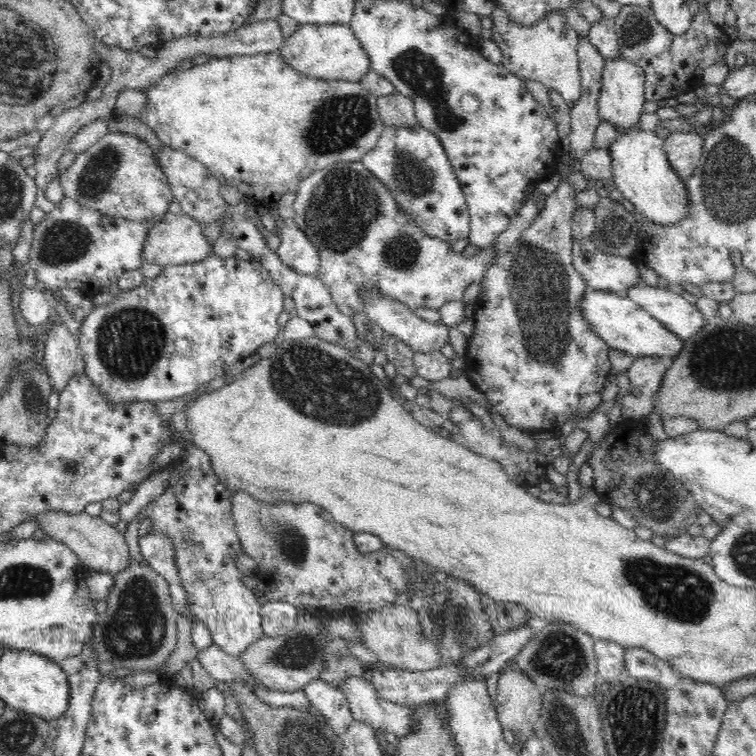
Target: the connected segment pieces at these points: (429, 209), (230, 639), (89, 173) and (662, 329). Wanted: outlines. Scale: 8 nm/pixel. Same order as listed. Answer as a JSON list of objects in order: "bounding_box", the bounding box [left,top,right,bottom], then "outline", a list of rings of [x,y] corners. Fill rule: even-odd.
[{"bounding_box":[362,127,470,242],"outline":[[[386,127],[376,147],[362,158],[363,166],[392,192],[400,210],[414,216],[430,237],[454,242],[470,237],[470,213],[462,186],[436,134],[414,127]]]},{"bounding_box":[138,444,265,656],"outline":[[[186,444],[178,458],[174,459],[172,467],[178,467],[176,476],[166,486],[164,494],[154,498],[138,514],[138,522],[145,518],[152,520],[151,528],[156,533],[162,533],[172,539],[174,543],[174,560],[185,586],[187,606],[191,615],[204,622],[208,627],[213,639],[213,645],[218,646],[222,651],[237,656],[246,651],[254,642],[265,637],[262,629],[261,609],[262,604],[253,590],[249,590],[242,577],[244,576],[236,567],[236,557],[243,553],[240,539],[236,534],[232,510],[232,491],[222,485],[218,475],[214,473],[214,467],[210,464],[208,453],[196,447]]]},{"bounding_box":[57,132,173,222],"outline":[[[109,132],[89,150],[76,156],[72,166],[57,174],[64,196],[78,201],[110,218],[148,222],[169,215],[173,194],[164,171],[158,165],[155,150],[137,136]]]},{"bounding_box":[578,285,682,362],"outline":[[[588,285],[582,304],[578,305],[582,309],[582,315],[590,323],[590,329],[612,349],[627,352],[633,357],[661,356],[670,362],[682,352],[682,339],[627,296],[596,290]]]}]

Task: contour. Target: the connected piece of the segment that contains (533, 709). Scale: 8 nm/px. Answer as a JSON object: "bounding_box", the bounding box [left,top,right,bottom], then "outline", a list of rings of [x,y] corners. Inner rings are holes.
{"bounding_box":[497,671,543,736],"outline":[[[502,671],[497,680],[498,720],[504,728],[527,736],[541,718],[543,693],[522,671]]]}

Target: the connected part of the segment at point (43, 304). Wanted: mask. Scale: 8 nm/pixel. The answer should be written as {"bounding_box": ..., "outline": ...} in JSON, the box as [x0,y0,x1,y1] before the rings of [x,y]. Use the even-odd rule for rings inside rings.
{"bounding_box":[17,287,52,328],"outline":[[[24,287],[17,302],[17,310],[25,321],[35,328],[47,326],[52,303],[50,297],[41,291]]]}

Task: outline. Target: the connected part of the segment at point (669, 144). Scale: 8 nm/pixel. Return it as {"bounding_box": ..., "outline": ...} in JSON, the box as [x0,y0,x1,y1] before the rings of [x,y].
{"bounding_box":[663,133,703,180],"outline":[[[671,133],[665,139],[663,148],[672,169],[680,175],[680,178],[686,180],[694,170],[697,170],[700,162],[703,152],[703,134]]]}

